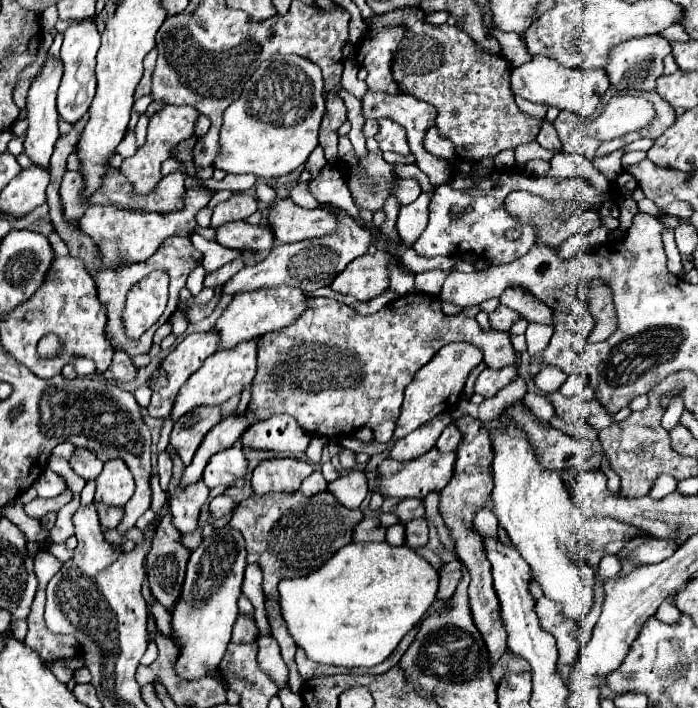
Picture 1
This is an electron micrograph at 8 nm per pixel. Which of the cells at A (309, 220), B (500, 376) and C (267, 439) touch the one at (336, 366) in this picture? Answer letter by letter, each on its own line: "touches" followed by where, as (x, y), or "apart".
A: apart
B: touches (500, 367)
C: touches (289, 416)

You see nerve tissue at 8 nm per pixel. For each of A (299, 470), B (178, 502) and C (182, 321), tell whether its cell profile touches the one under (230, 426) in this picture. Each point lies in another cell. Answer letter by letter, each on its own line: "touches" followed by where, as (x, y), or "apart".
A: apart
B: touches (187, 484)
C: apart

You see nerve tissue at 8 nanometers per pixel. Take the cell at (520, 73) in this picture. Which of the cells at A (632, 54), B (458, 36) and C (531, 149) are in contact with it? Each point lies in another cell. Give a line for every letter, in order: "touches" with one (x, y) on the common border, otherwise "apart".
A: touches (607, 75)
B: touches (510, 82)
C: apart

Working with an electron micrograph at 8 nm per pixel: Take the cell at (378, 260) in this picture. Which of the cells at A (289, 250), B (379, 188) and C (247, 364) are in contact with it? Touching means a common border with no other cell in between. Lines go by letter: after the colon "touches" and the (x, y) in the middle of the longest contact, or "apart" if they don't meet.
A: touches (346, 266)
B: apart
C: apart

